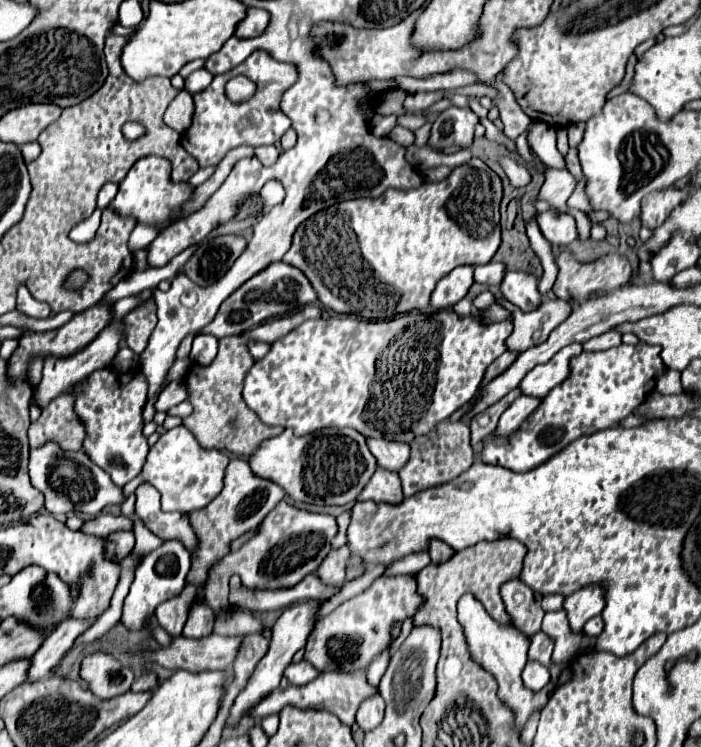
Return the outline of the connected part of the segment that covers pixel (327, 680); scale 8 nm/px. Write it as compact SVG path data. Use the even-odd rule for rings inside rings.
M366 669L364 671L352 671L352 675L348 675L348 671L324 671L318 675L318 679L314 679L312 683L304 685L304 687L288 687L284 691L276 689L272 691L268 697L264 697L252 711L250 717L260 721L272 713L278 713L280 707L286 705L294 705L294 707L314 707L314 709L326 709L332 715L336 715L342 723L346 723L348 727L352 727L352 723L356 721L356 711L362 705L362 701L370 699L372 695L378 695L378 687L370 685L366 679Z

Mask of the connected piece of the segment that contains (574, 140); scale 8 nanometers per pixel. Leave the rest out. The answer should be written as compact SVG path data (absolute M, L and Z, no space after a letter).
M576 123L576 125L568 127L566 131L568 131L568 145L570 145L570 147L578 147L578 143L582 141L582 133L584 133L584 123Z

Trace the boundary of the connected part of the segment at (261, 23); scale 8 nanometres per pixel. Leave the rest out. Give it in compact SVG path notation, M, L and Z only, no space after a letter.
M248 9L248 17L244 19L244 23L238 25L236 29L236 37L240 39L248 39L248 37L258 37L264 33L264 29L270 23L270 15L264 9Z

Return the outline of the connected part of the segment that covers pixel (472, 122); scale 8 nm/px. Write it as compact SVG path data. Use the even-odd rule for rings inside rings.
M448 107L432 123L432 135L428 145L432 149L444 149L448 145L470 147L474 139L476 123L478 117L472 113L472 109Z

